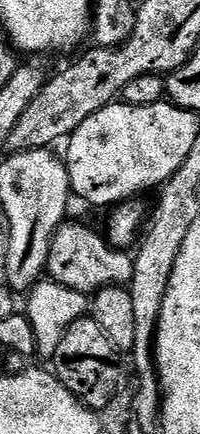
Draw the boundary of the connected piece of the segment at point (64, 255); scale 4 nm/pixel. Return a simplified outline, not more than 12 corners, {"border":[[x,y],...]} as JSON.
{"border":[[70,220],[51,239],[46,275],[88,298],[127,288],[134,255]]}

